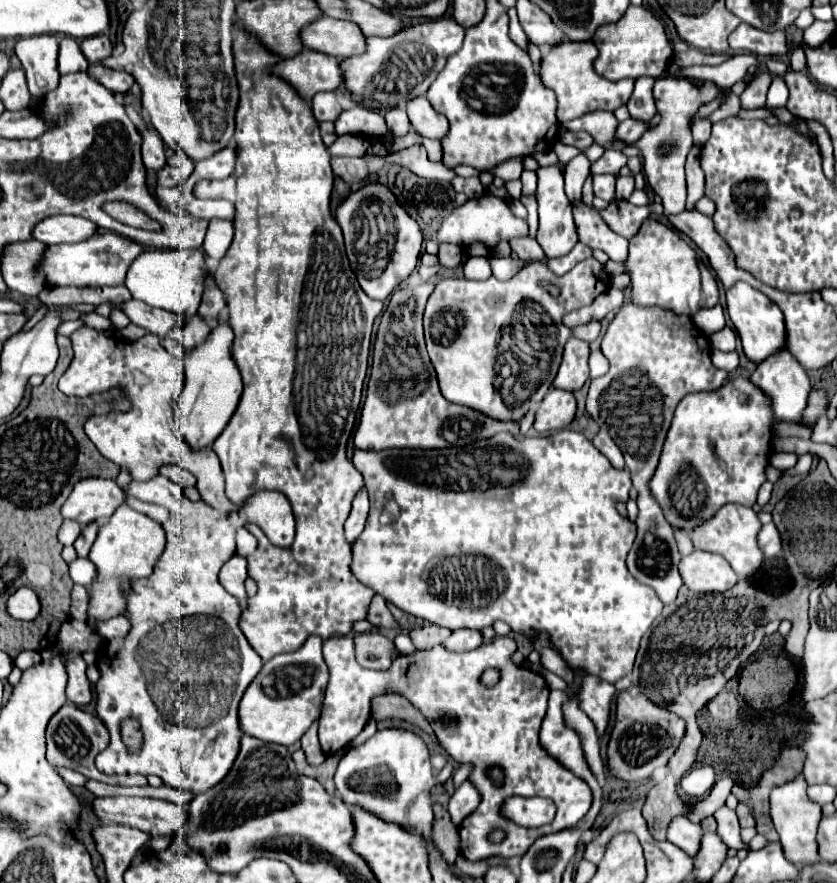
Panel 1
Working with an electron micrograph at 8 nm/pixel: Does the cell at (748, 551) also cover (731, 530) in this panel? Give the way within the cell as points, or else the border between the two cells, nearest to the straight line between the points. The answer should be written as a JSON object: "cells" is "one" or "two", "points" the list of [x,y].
{"cells":"one","points":[[741,541]]}

